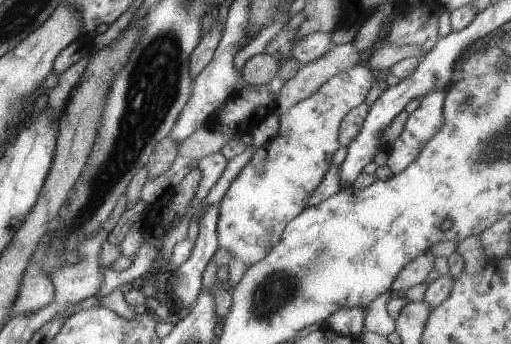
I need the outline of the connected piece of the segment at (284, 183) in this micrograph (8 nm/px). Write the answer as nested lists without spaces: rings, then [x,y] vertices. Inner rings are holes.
[[[356,65],[335,74],[312,96],[295,104],[280,119],[280,132],[274,142],[260,145],[248,163],[230,184],[226,194],[219,202],[217,218],[217,237],[219,248],[230,250],[233,257],[242,260],[246,266],[252,266],[262,260],[280,240],[288,222],[296,218],[305,208],[310,195],[322,182],[326,171],[331,167],[330,160],[338,148],[339,128],[342,119],[353,108],[362,104],[376,79],[368,67]]]

